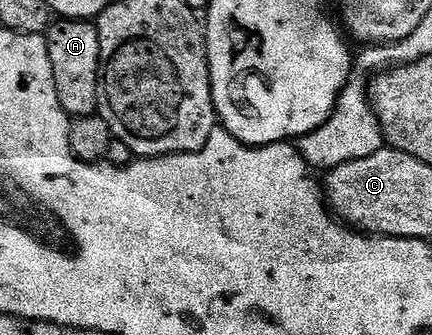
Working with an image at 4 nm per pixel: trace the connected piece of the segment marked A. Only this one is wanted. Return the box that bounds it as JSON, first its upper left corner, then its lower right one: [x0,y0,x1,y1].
[46,19,100,118]

